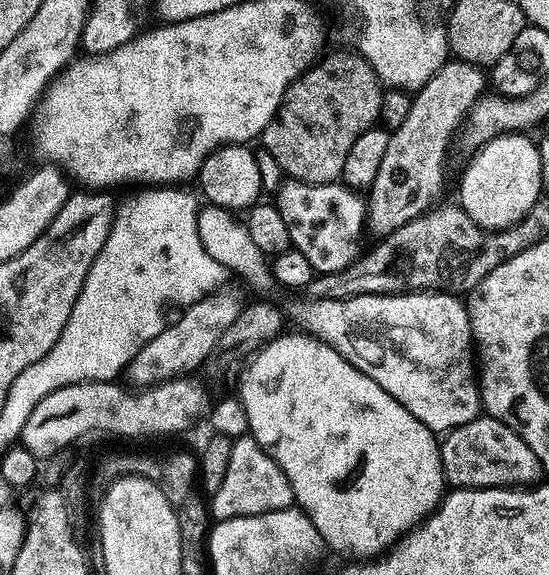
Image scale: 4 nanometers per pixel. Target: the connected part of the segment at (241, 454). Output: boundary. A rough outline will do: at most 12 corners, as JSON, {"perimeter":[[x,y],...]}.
{"perimeter":[[252,436],[232,441],[216,521],[289,508],[292,488]]}

